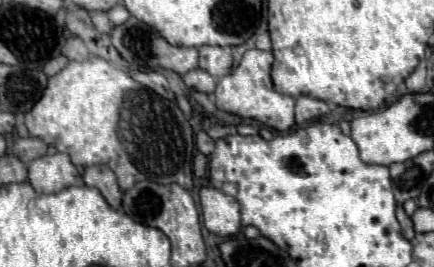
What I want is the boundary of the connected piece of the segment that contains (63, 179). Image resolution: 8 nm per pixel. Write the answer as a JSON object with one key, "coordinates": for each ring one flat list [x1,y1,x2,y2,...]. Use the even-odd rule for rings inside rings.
{"coordinates":[[68,154,40,156,28,164,28,182,40,194,50,194,80,182,80,172]]}

